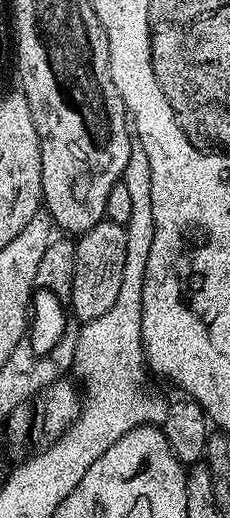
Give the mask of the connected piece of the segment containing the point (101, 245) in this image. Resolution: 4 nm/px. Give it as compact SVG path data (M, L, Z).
M107 219L99 221L90 231L79 234L70 294L70 313L73 318L77 317L78 322L98 319L98 315L110 311L114 299L118 299L118 291L122 287L122 270L126 268L127 234L125 226Z

